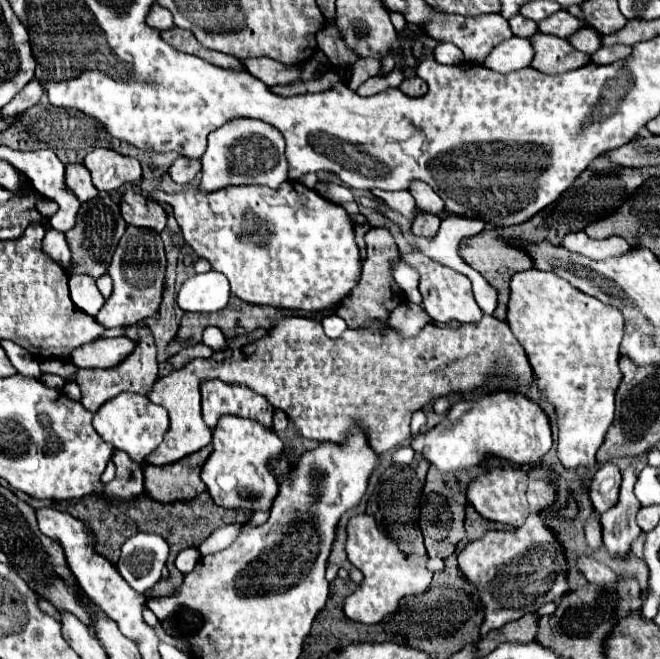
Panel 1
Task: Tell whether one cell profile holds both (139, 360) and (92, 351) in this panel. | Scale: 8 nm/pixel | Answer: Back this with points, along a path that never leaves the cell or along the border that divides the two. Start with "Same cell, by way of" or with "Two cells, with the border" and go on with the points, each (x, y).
Two cells, with the border (78, 367), (86, 369), (109, 369), (115, 367), (117, 364), (124, 362), (125, 358), (128, 358), (136, 350), (138, 341)

